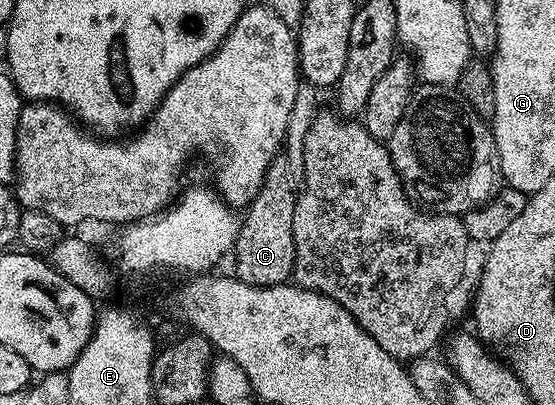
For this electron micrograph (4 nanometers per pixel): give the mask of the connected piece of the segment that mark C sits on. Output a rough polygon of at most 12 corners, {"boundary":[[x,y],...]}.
{"boundary":[[268,166],[232,253],[238,279],[285,284],[296,262],[296,179]]}

